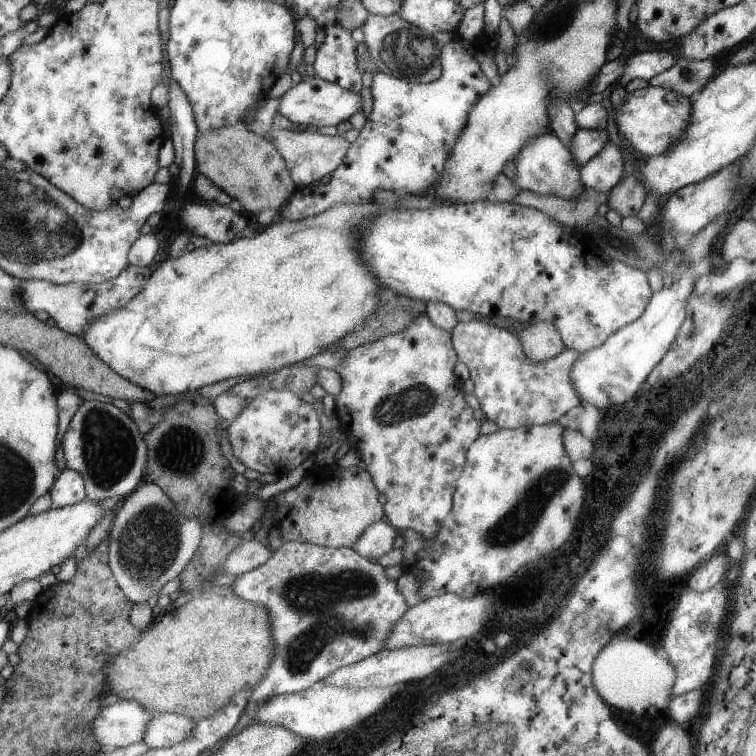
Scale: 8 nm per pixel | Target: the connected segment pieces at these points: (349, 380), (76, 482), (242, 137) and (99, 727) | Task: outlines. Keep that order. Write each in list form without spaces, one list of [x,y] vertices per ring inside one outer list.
[[[424,312],[419,314],[408,328],[385,336],[376,342],[364,343],[355,349],[349,349],[344,362],[339,363],[335,370],[341,374],[343,387],[341,393],[336,395],[335,416],[336,425],[339,430],[348,438],[349,447],[360,451],[361,460],[366,463],[367,469],[373,475],[373,481],[377,485],[377,489],[387,498],[385,504],[386,520],[399,532],[405,530],[414,530],[421,534],[423,538],[422,550],[434,546],[433,540],[437,532],[441,529],[442,523],[445,521],[446,514],[450,512],[453,505],[453,494],[457,487],[458,479],[462,474],[464,463],[466,462],[467,452],[470,445],[480,436],[480,422],[474,418],[472,408],[468,408],[468,402],[464,400],[464,394],[460,388],[456,388],[454,392],[454,362],[458,364],[459,356],[456,356],[455,346],[453,345],[453,335],[451,331],[442,330],[436,326],[433,319]]]
[[[66,468],[51,490],[52,508],[62,508],[88,500],[86,477],[77,470]]]
[[[225,126],[199,131],[195,142],[197,173],[215,182],[226,194],[238,200],[244,212],[258,214],[267,208],[280,212],[286,198],[296,192],[289,166],[277,146],[268,138],[254,134],[245,126]]]
[[[136,701],[116,702],[102,708],[95,719],[94,730],[101,746],[120,748],[144,741],[147,726],[155,715]]]

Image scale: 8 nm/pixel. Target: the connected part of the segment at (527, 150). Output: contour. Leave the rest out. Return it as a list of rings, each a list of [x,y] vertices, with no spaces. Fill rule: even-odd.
[[[553,132],[529,141],[515,162],[516,184],[521,189],[546,196],[554,195],[563,199],[577,199],[585,190],[581,179],[581,168],[572,158],[569,148]]]

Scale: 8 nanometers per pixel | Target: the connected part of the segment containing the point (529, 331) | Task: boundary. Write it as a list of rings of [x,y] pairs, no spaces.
[[[548,321],[530,323],[518,337],[526,356],[535,361],[549,361],[564,350],[560,331]]]

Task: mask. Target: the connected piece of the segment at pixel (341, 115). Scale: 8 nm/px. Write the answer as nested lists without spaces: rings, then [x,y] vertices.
[[[318,77],[306,78],[294,84],[280,100],[277,112],[284,115],[288,120],[301,124],[305,127],[338,126],[362,109],[362,95],[358,91],[351,91],[340,86],[338,83],[322,80]]]

